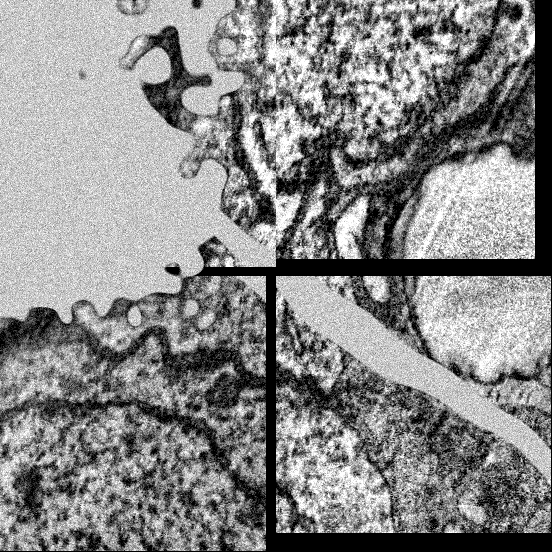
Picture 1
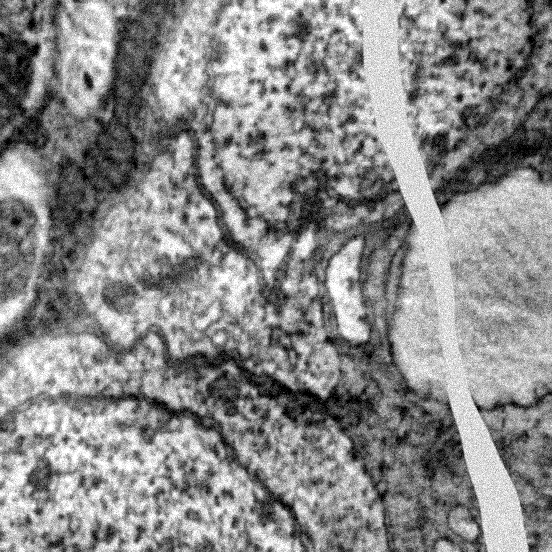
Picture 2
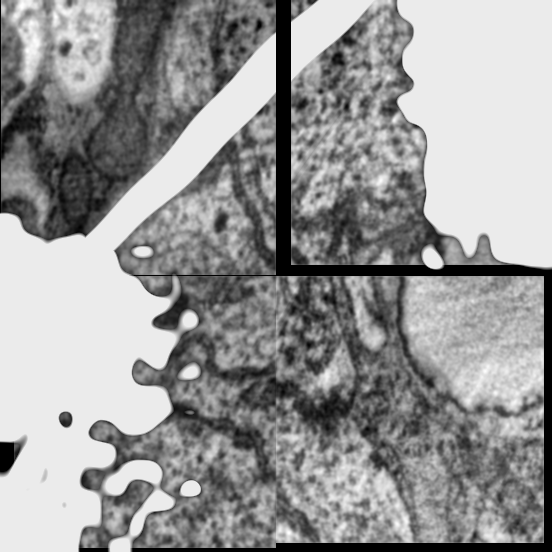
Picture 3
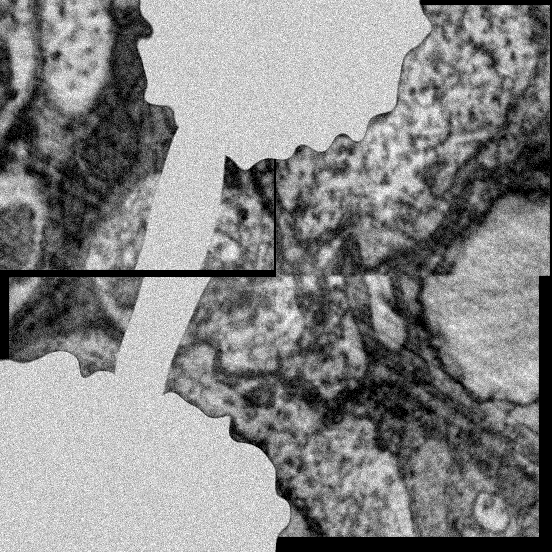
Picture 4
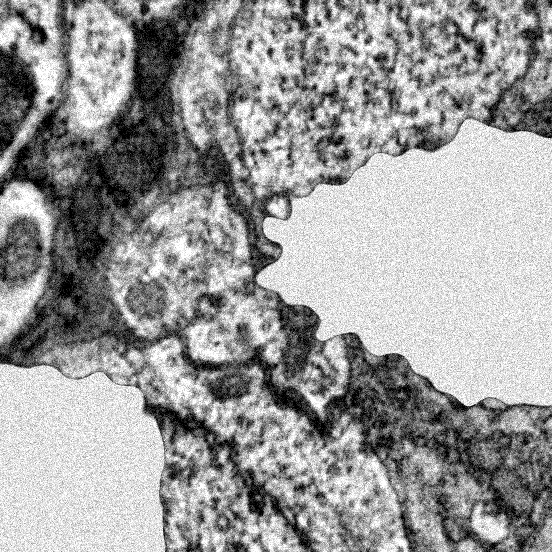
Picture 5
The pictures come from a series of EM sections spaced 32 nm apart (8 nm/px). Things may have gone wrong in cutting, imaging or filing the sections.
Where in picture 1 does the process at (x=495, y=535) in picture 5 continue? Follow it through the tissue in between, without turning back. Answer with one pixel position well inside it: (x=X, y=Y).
(x=469, y=505)

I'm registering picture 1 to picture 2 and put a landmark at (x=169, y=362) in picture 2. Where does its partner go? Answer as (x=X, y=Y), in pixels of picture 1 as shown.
(x=168, y=366)

